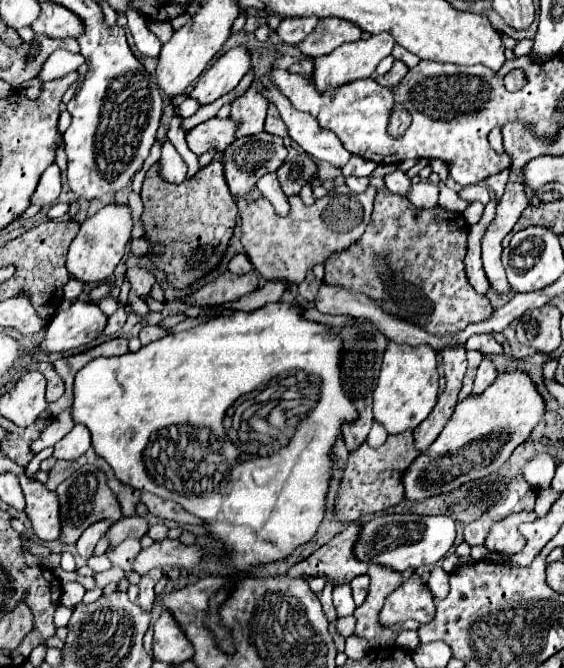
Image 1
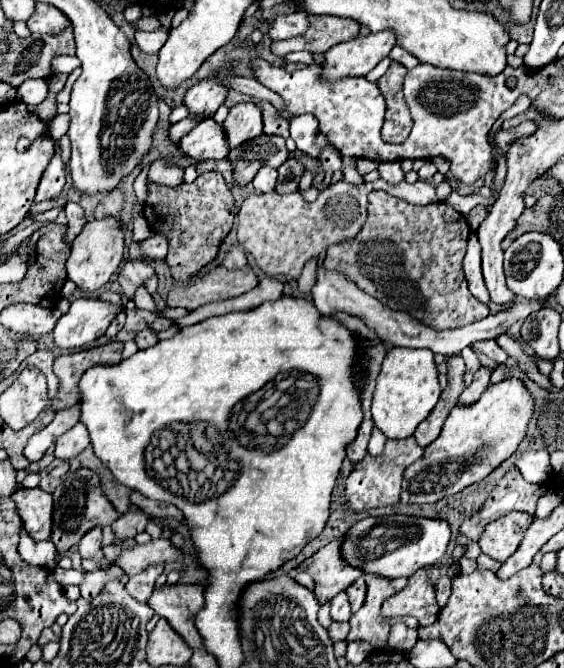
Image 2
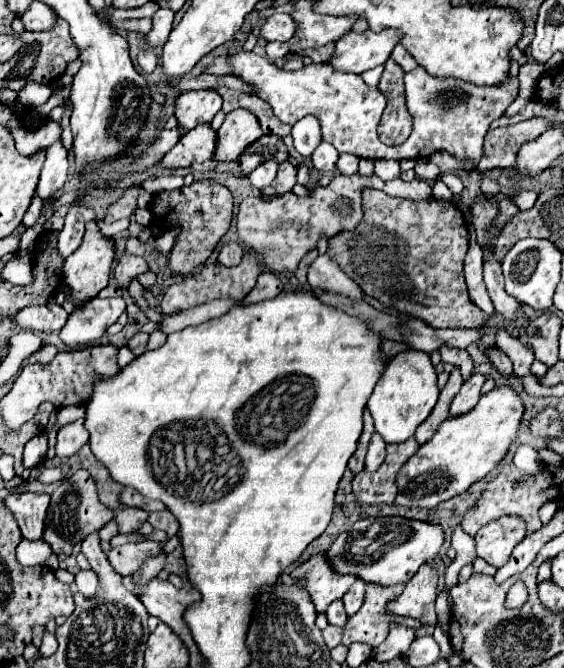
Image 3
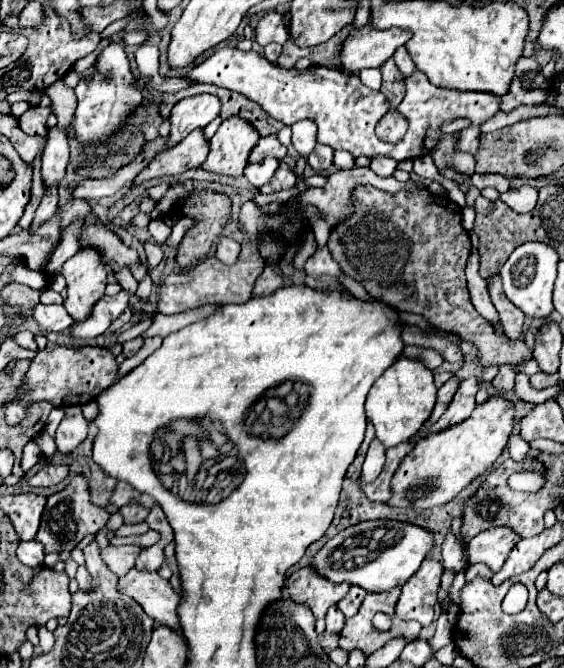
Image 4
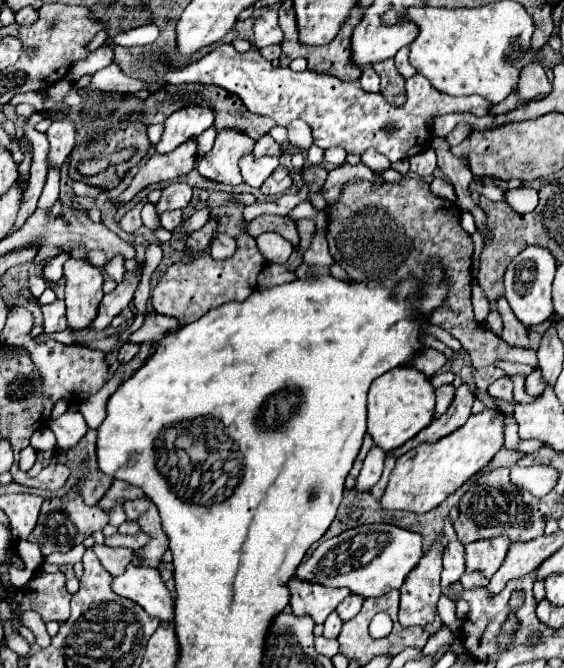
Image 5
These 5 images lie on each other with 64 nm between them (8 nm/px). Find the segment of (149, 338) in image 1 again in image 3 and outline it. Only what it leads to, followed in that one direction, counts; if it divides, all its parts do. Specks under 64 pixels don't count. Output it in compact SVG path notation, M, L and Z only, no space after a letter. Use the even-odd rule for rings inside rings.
M138 332L138 334L134 334L134 336L128 340L126 346L132 350L134 356L140 356L140 354L146 350L146 342L148 342L148 334Z

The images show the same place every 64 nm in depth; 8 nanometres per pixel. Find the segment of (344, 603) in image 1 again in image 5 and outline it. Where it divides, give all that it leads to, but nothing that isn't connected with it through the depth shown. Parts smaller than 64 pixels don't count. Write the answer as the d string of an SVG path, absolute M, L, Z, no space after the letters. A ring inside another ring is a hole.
M332 612L324 622L324 638L338 638L340 628L342 628L342 620L340 616L336 616L336 612Z

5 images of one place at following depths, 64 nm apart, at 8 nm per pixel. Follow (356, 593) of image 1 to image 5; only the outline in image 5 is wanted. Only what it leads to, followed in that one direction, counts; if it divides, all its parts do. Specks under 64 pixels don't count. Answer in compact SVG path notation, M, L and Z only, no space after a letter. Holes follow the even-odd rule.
M350 594L350 596L346 596L346 598L338 604L336 612L338 612L338 616L346 622L346 620L354 618L354 616L360 612L362 602L364 602L364 598L360 598L360 596L356 596L356 594Z

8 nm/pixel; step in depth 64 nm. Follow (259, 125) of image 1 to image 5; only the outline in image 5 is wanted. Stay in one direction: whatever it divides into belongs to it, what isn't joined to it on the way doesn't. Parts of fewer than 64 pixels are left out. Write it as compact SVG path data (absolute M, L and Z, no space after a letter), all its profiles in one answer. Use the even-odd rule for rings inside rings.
M220 132L214 148L198 162L196 170L208 180L238 186L242 184L238 160L244 156L244 152L250 152L252 146L254 140L246 138L242 132Z

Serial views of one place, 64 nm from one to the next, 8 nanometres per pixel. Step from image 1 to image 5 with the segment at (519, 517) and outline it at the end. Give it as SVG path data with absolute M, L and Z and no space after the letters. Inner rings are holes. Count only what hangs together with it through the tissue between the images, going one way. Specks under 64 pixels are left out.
M484 540L472 542L466 546L466 570L468 572L482 572L486 578L492 578L494 572L500 568L506 552L508 540Z

